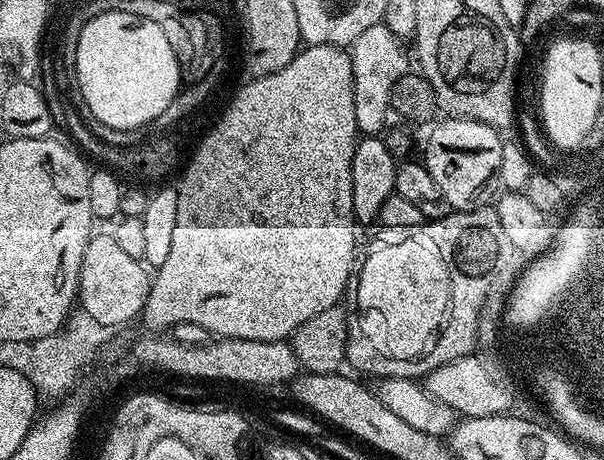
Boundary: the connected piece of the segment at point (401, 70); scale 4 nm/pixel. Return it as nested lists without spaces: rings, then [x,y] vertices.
[[[383,21],[375,22],[366,28],[366,32],[362,32],[362,36],[352,41],[350,53],[354,72],[354,116],[356,129],[361,135],[380,136],[385,133],[384,125],[390,117],[391,89],[410,70],[410,54],[404,51],[404,46],[405,43],[396,38]]]

